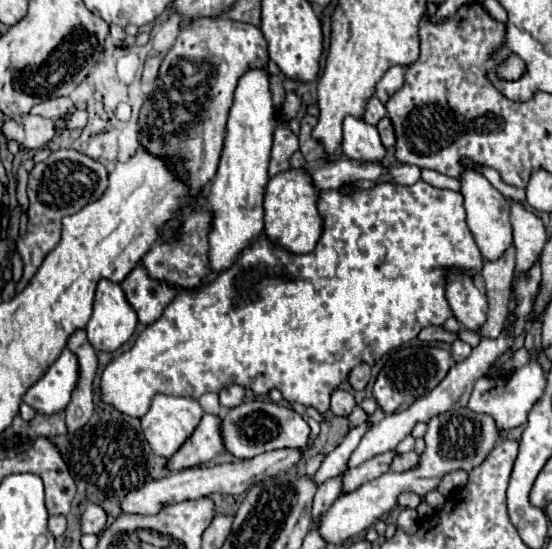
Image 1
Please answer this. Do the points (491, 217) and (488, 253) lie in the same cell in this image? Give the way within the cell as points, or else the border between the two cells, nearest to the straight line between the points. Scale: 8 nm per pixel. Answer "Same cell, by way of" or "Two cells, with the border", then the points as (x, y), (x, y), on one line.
Same cell, by way of (494, 236)

